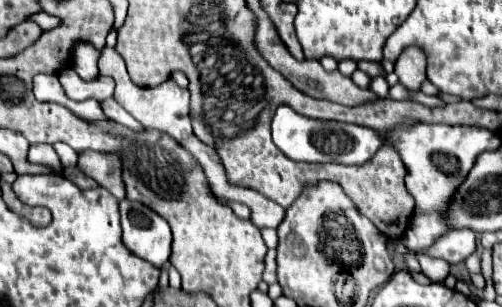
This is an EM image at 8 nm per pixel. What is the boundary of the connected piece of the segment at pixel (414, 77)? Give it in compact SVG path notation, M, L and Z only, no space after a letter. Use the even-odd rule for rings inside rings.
M415 45L407 47L399 59L395 61L395 73L399 77L399 83L409 91L417 93L421 89L421 83L425 81L425 57L423 51Z

